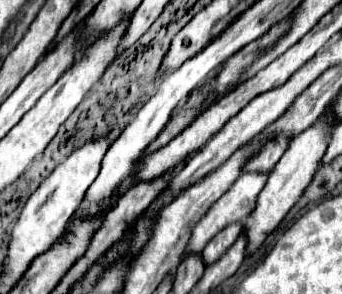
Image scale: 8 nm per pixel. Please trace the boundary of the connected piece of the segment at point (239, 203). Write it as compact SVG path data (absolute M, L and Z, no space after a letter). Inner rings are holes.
M242 173L238 181L212 205L212 209L200 219L200 225L192 231L192 241L184 249L182 257L188 253L202 253L204 245L232 221L244 221L256 205L256 197L262 191L268 175L262 173Z

